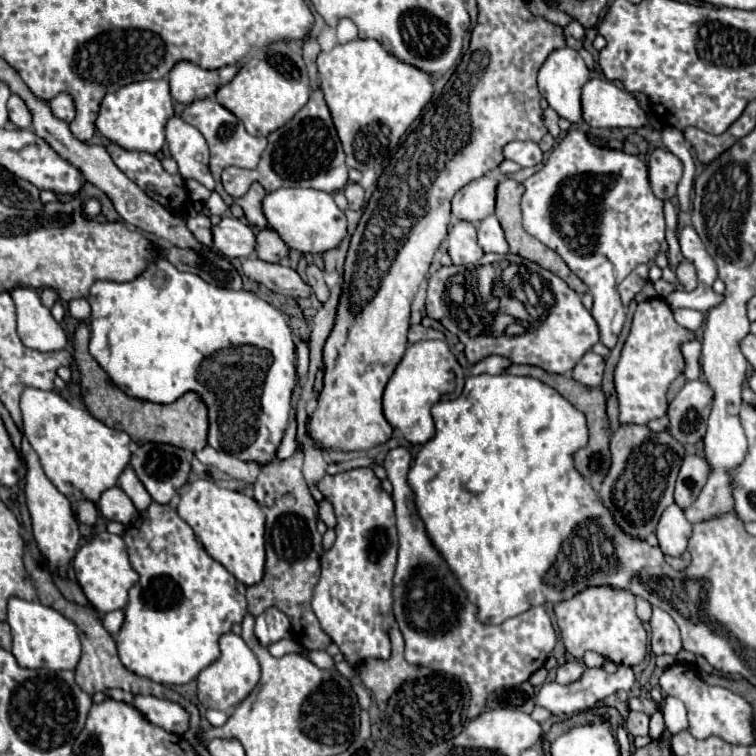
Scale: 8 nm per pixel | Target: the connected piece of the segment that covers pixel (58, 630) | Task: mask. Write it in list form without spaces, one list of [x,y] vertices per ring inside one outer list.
[[[8,600],[8,624],[12,628],[12,654],[24,668],[48,668],[48,670],[74,670],[80,660],[80,638],[76,626],[54,608],[42,606],[38,600]]]

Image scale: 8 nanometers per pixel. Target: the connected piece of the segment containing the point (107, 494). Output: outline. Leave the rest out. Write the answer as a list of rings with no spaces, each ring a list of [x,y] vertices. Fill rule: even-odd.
[[[112,486],[102,492],[98,508],[104,518],[116,520],[122,524],[130,524],[130,522],[134,522],[134,518],[138,518],[138,510],[134,508],[130,498],[118,486]]]

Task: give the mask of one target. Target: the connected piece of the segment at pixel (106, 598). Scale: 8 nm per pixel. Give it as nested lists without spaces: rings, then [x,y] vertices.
[[[100,532],[86,546],[82,546],[78,550],[72,564],[76,570],[78,584],[82,586],[86,598],[92,602],[94,608],[98,608],[102,612],[112,612],[112,610],[126,606],[128,590],[132,584],[136,584],[138,572],[130,566],[130,560],[126,554],[126,544],[120,536],[110,534],[110,532]]]

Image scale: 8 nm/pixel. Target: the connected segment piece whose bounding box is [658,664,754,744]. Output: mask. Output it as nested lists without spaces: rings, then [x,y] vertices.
[[[674,664],[674,666],[666,668],[658,682],[660,682],[660,688],[664,694],[674,696],[684,702],[684,706],[688,710],[688,720],[690,720],[688,732],[694,738],[706,740],[710,736],[718,736],[730,744],[754,744],[752,708],[742,696],[738,696],[726,688],[720,688],[720,686],[708,686],[692,670],[688,670],[682,664]]]

